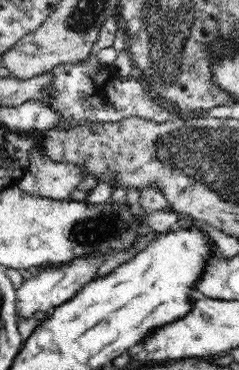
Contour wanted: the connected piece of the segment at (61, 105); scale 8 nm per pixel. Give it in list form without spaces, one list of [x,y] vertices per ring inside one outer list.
[[[91,55],[79,64],[61,64],[53,67],[52,71],[49,71],[49,74],[53,74],[51,97],[49,101],[43,101],[43,104],[57,110],[65,120],[73,118],[73,121],[80,123],[116,122],[133,116],[163,123],[176,118],[168,108],[154,102],[145,85],[140,82],[138,74],[134,72],[128,79],[116,76],[108,80],[109,69],[97,63],[97,60],[96,55]]]

